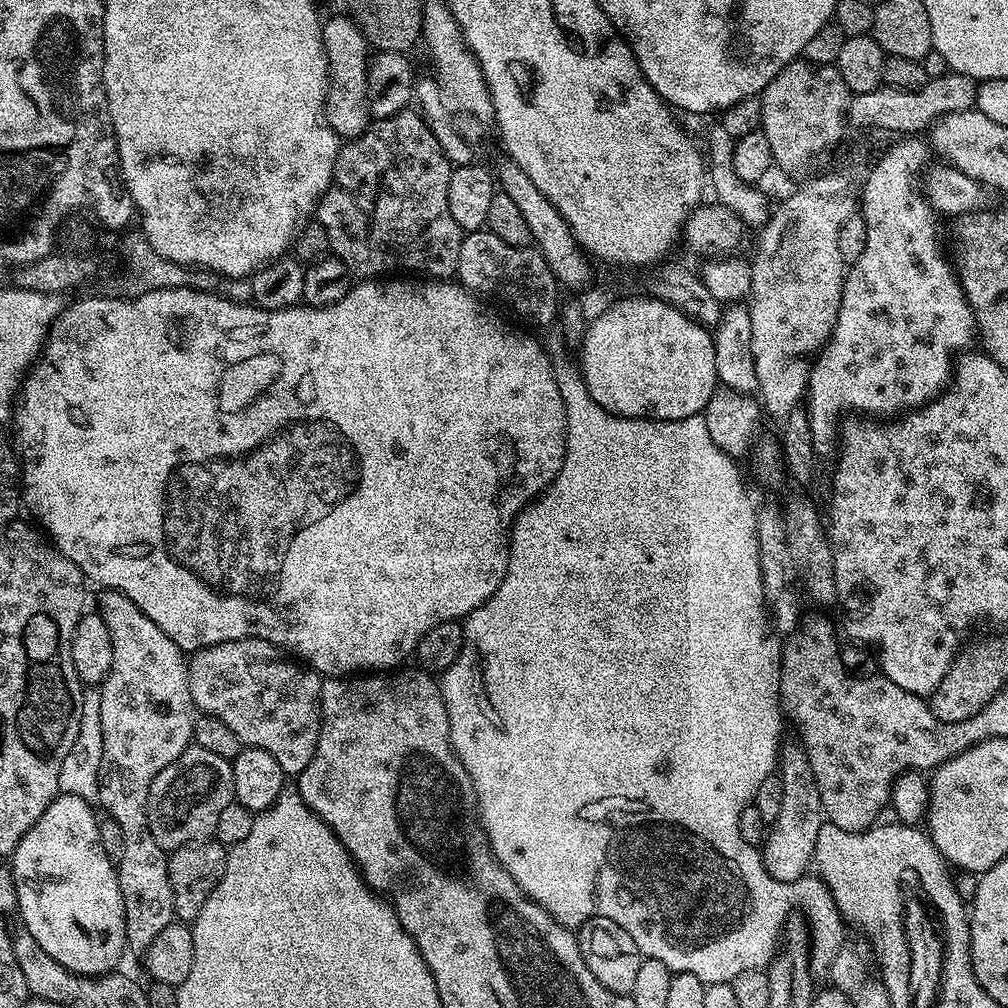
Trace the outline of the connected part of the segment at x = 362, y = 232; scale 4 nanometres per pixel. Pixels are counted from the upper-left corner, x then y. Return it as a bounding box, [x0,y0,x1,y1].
[314,110,465,278]

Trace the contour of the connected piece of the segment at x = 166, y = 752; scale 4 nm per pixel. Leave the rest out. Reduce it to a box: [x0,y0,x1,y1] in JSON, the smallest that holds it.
[98,590,198,953]

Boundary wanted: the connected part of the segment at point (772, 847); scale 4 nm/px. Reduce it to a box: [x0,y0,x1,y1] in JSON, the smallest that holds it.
[762,743,826,882]

